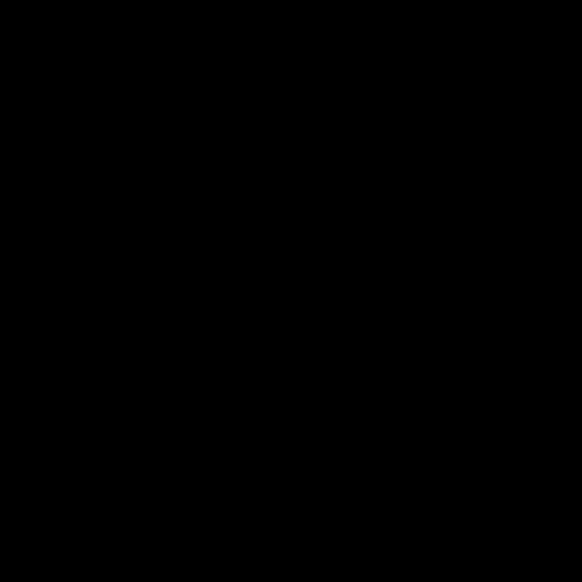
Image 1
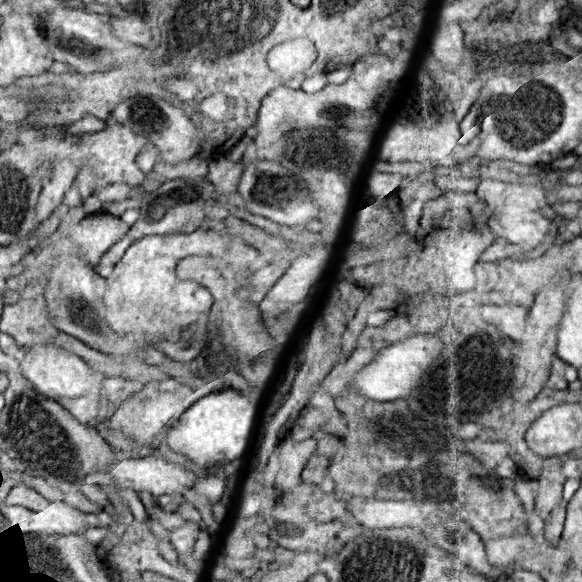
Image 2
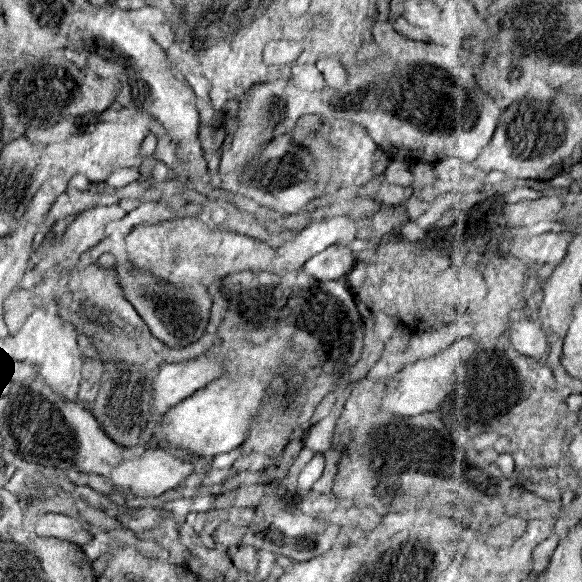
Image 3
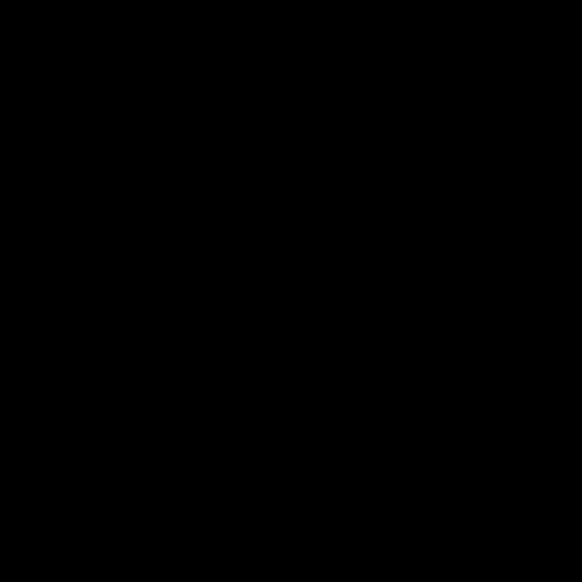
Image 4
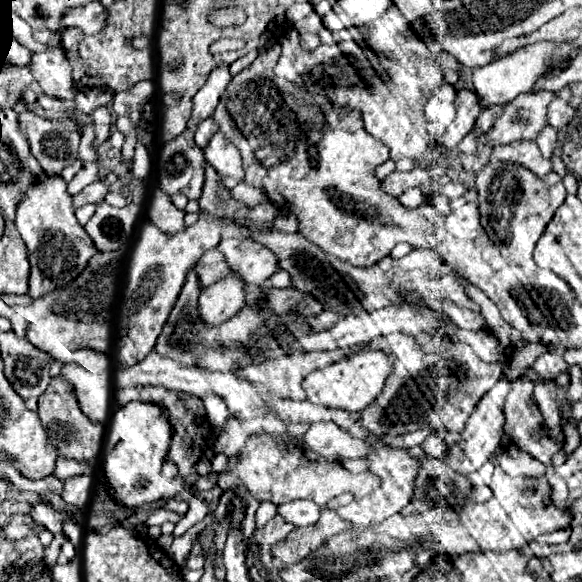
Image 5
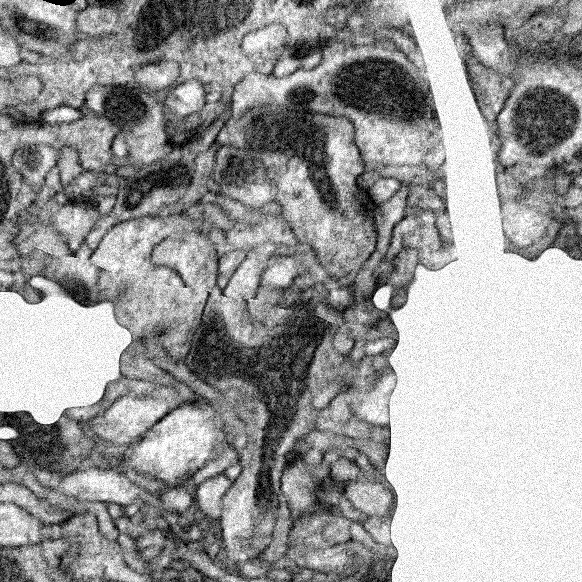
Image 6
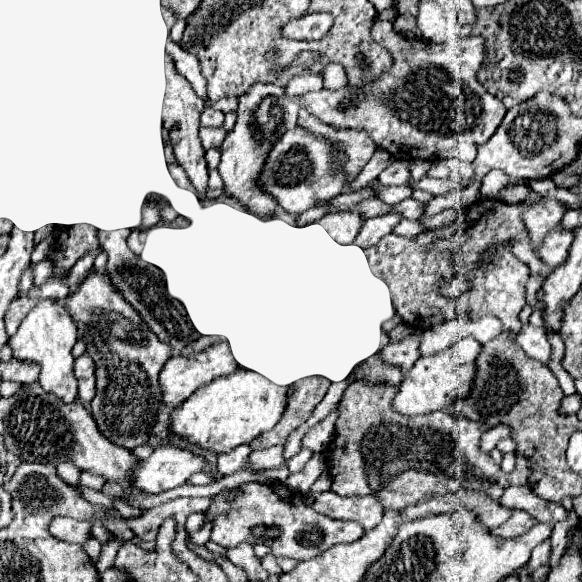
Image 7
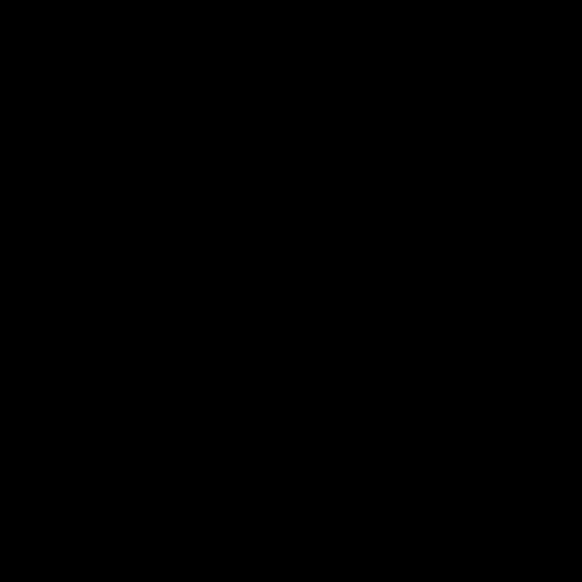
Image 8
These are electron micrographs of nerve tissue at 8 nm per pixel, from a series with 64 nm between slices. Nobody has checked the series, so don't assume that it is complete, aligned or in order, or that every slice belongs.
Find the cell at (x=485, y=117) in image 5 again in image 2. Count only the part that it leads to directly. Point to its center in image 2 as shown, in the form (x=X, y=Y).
(x=462, y=154)

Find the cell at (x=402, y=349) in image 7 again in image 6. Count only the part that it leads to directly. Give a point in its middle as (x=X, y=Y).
(x=339, y=419)

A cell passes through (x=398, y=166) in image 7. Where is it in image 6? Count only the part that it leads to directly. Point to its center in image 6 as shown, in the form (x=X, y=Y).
(x=382, y=191)

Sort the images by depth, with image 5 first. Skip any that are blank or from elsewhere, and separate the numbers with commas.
5, 6, 2, 3, 7

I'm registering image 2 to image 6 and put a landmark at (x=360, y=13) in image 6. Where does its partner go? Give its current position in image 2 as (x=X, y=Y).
(x=398, y=28)

